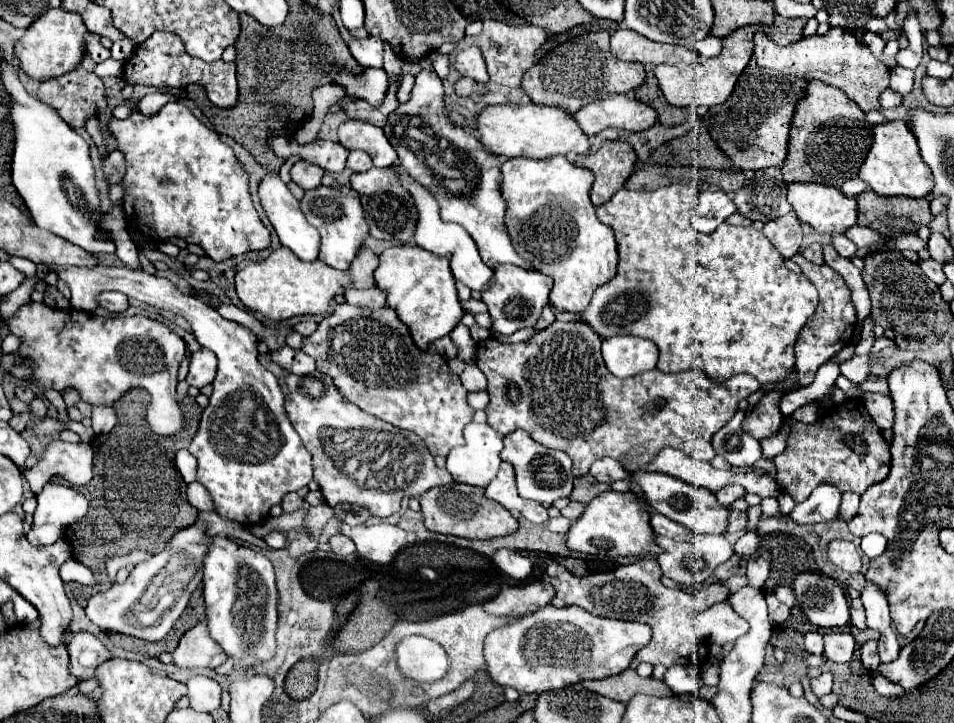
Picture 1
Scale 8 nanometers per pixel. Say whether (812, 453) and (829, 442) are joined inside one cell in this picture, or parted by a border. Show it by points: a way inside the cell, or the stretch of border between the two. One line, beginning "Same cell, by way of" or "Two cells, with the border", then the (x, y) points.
Same cell, by way of (824, 454)

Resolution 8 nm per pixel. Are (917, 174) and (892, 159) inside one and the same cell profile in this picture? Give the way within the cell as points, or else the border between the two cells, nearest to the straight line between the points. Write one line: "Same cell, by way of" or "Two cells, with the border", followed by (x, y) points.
Same cell, by way of (907, 160)

